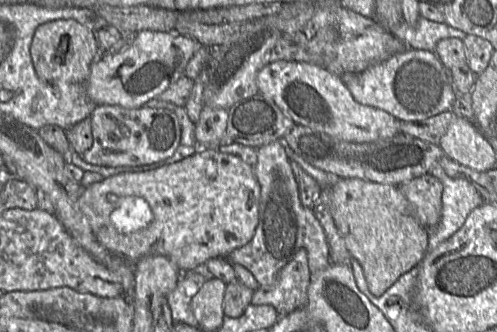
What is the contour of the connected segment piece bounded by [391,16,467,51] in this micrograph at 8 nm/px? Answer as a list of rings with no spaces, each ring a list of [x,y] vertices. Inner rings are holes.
[[[419,17],[414,26],[402,21],[391,32],[398,37],[407,48],[434,51],[441,39],[456,37],[464,39],[467,34],[453,28],[445,22],[434,22],[424,17]]]

